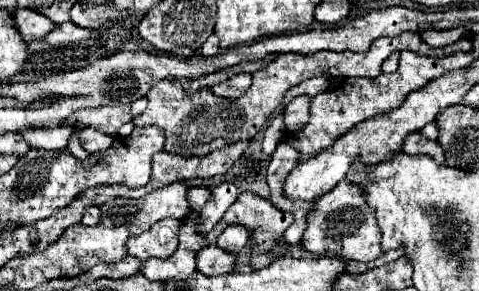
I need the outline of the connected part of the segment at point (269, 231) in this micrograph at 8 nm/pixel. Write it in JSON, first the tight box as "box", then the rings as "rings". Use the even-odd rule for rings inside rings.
{"box":[220,192,292,268],"rings":[[[240,192],[238,198],[236,198],[236,202],[226,210],[226,214],[224,214],[224,218],[220,222],[248,226],[248,230],[252,234],[252,244],[254,244],[252,266],[254,268],[264,268],[264,264],[270,264],[286,248],[286,244],[282,240],[282,234],[284,234],[286,226],[292,224],[292,216],[276,210],[268,200],[260,202],[260,196],[254,194],[254,192]],[[274,242],[280,242],[280,248],[274,248]]]}

